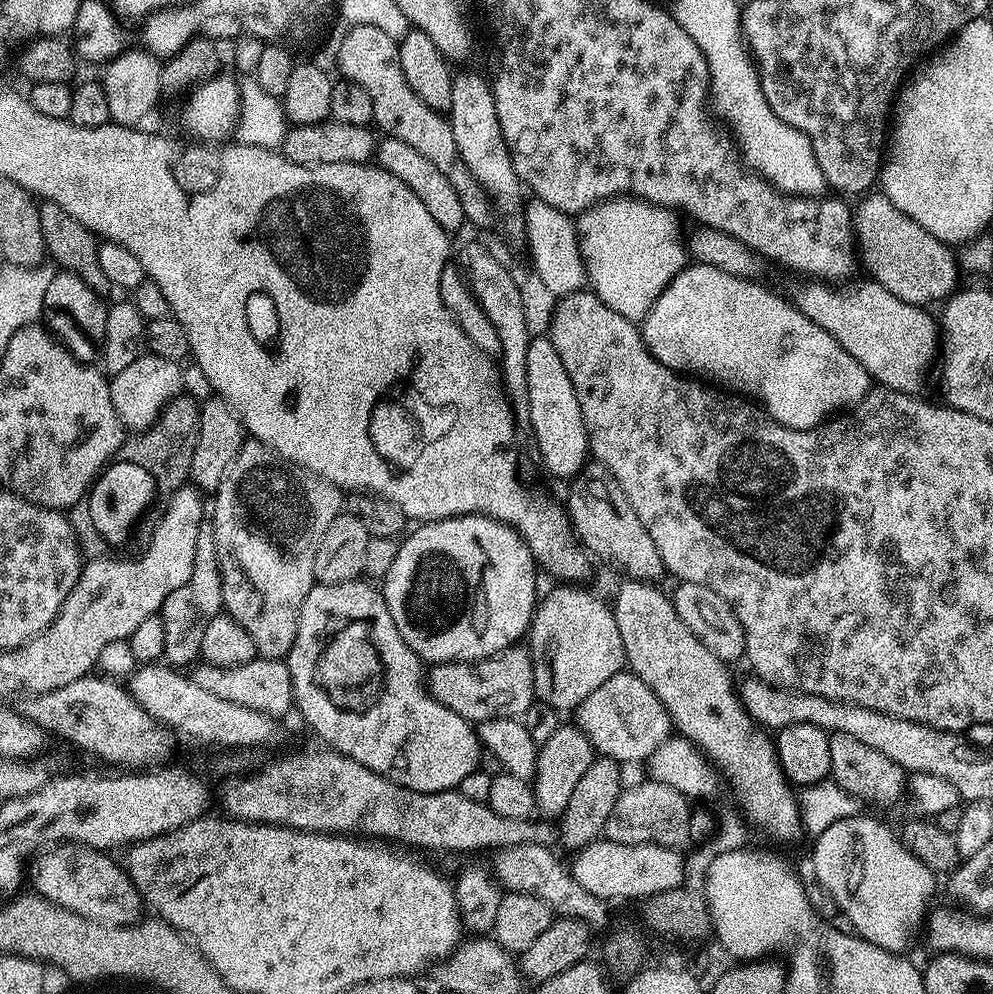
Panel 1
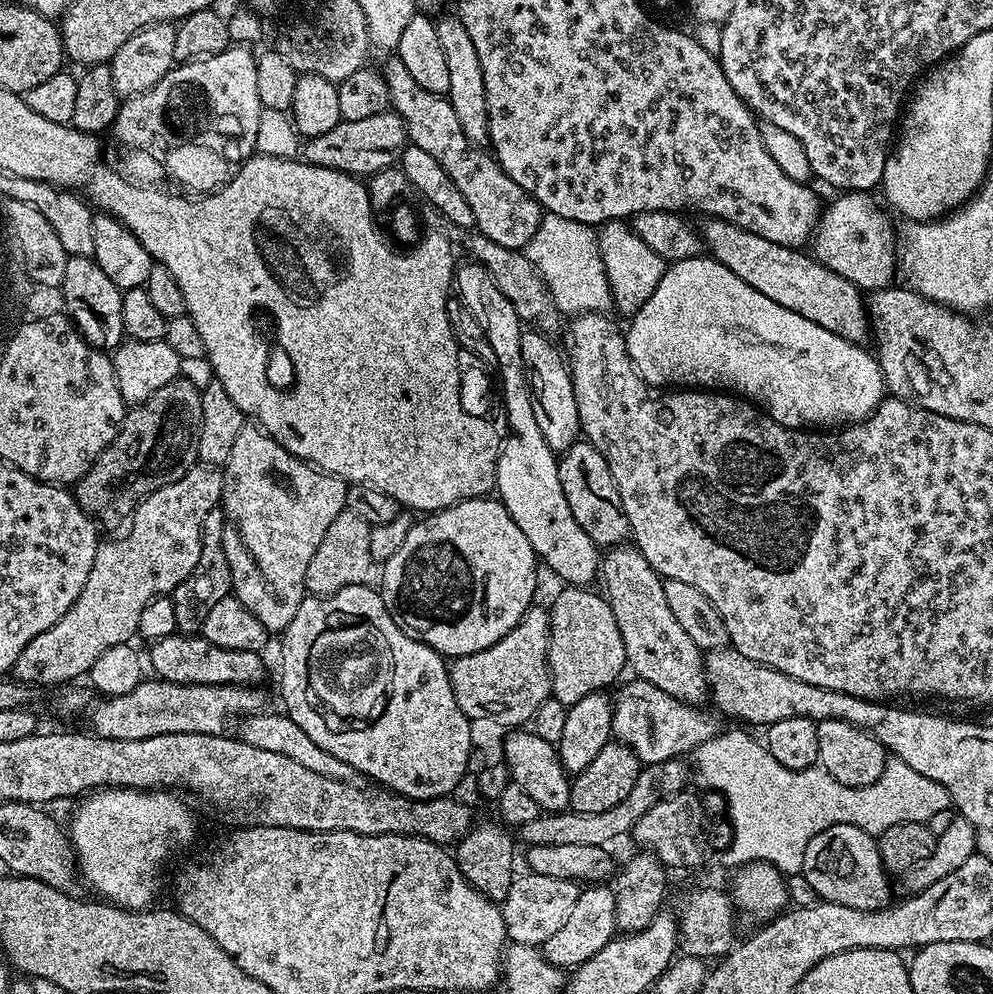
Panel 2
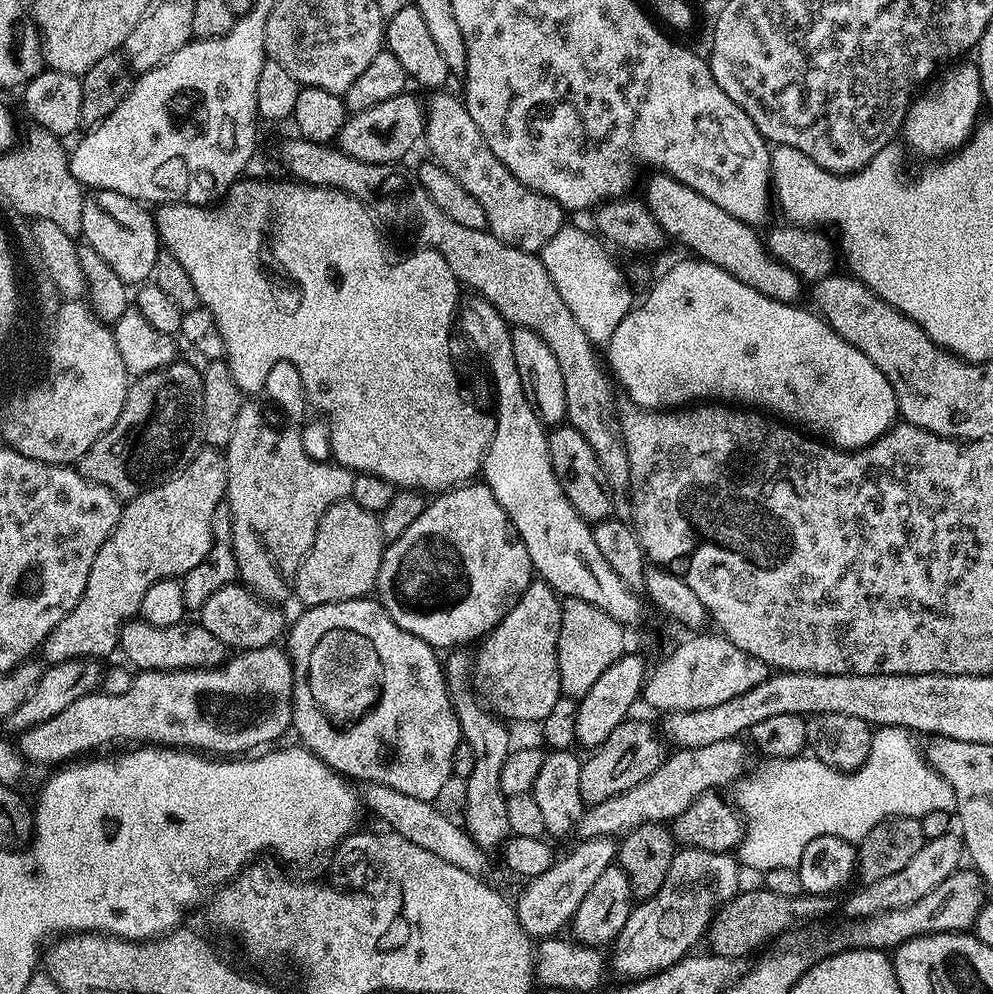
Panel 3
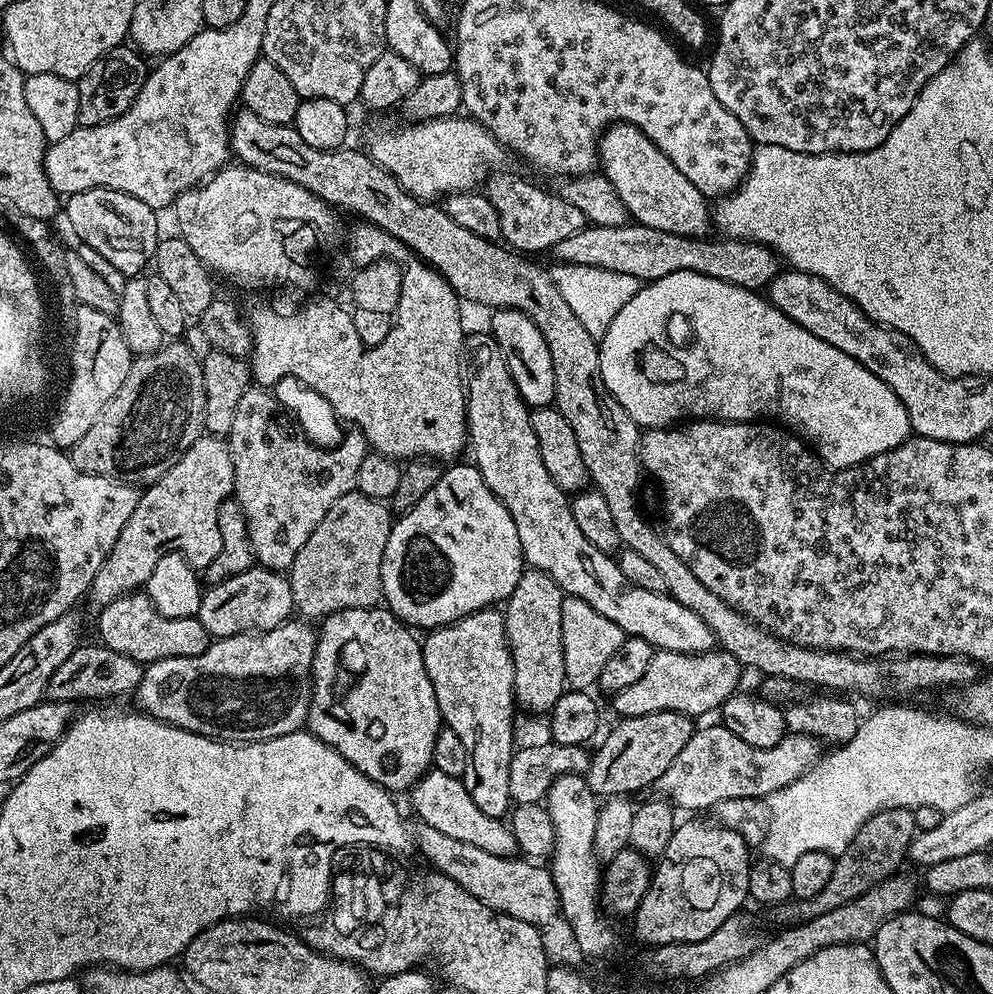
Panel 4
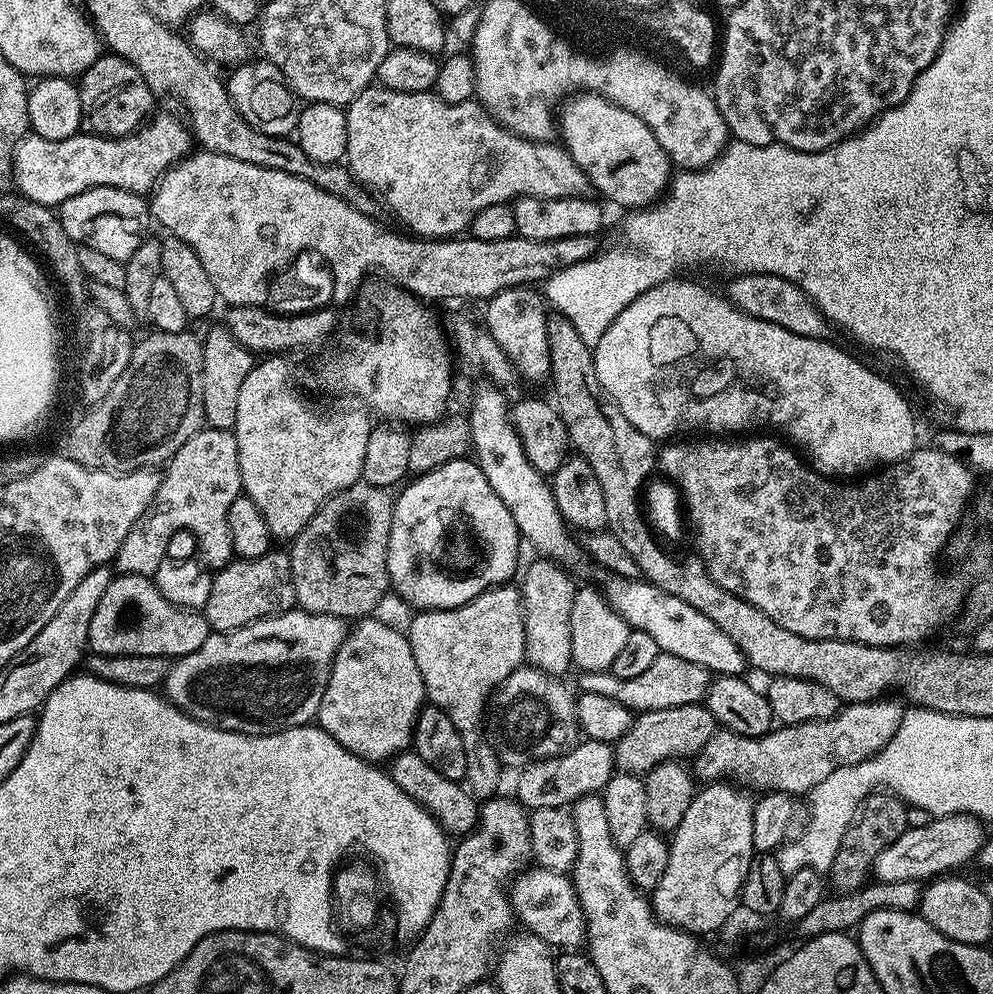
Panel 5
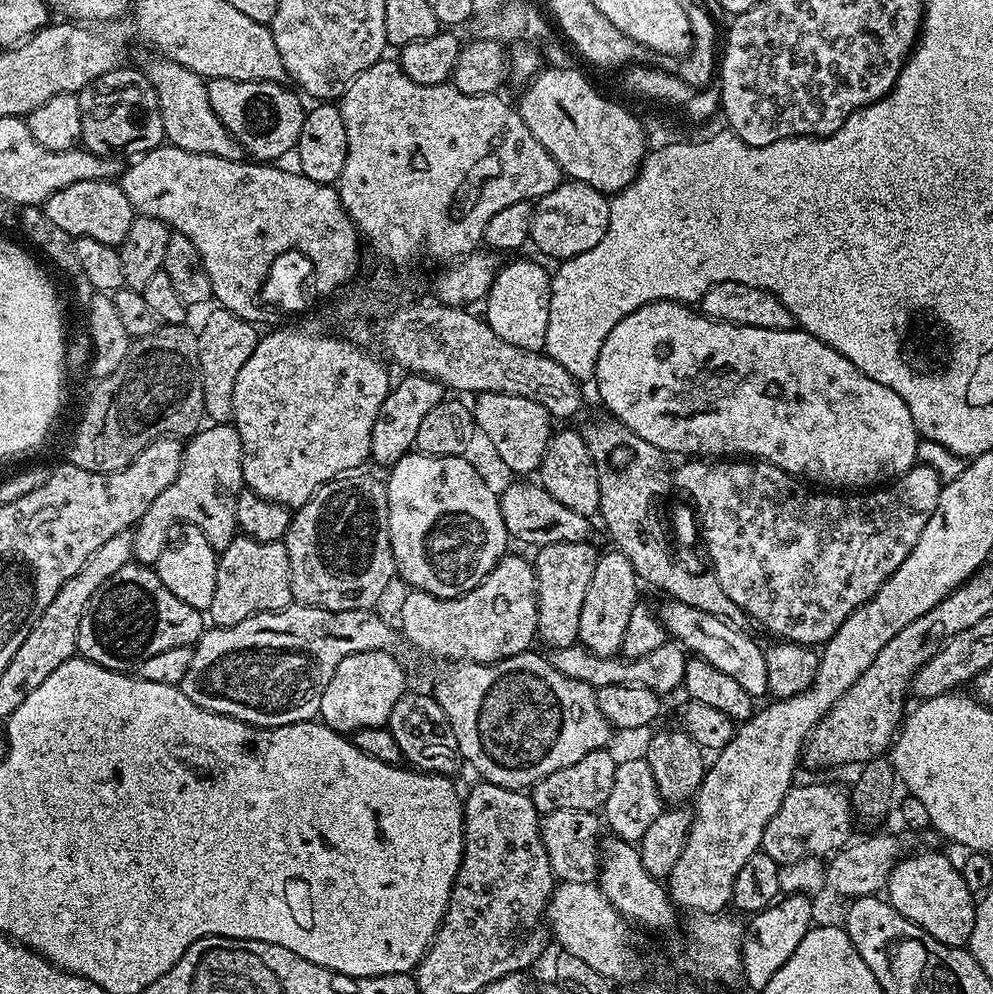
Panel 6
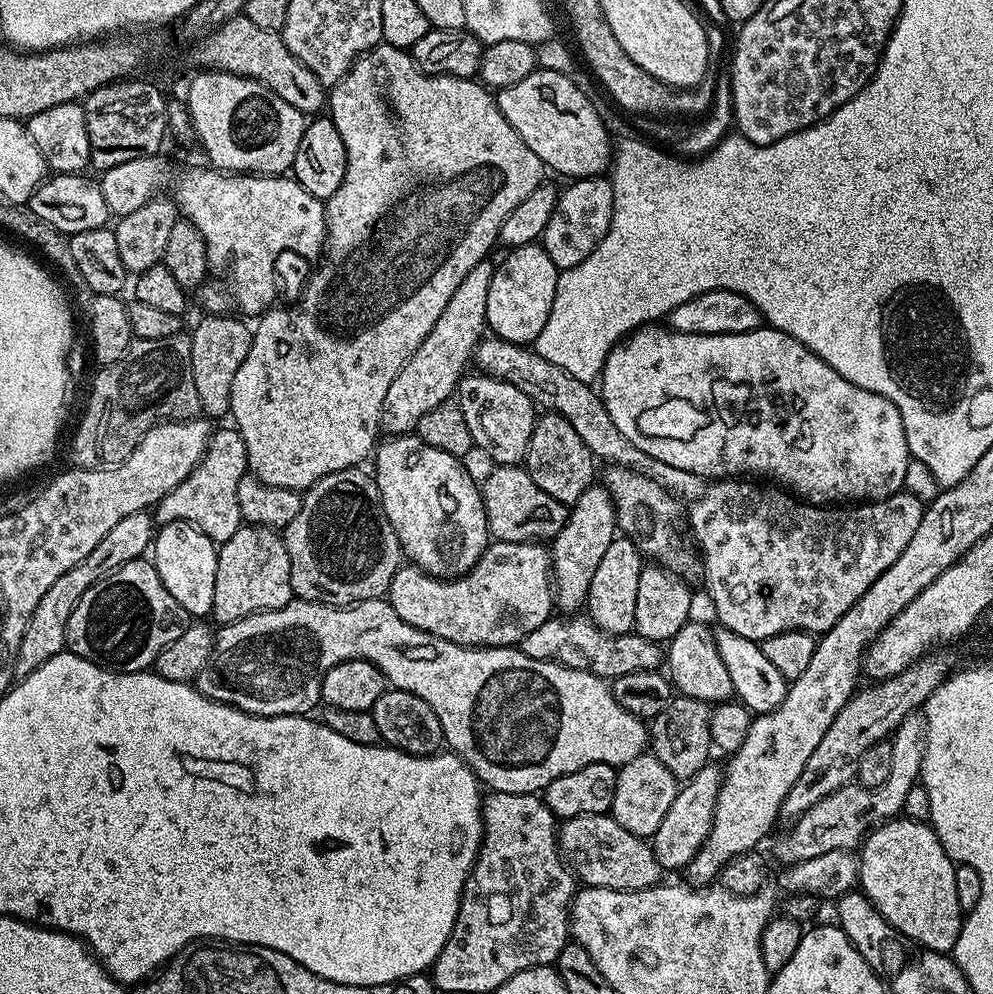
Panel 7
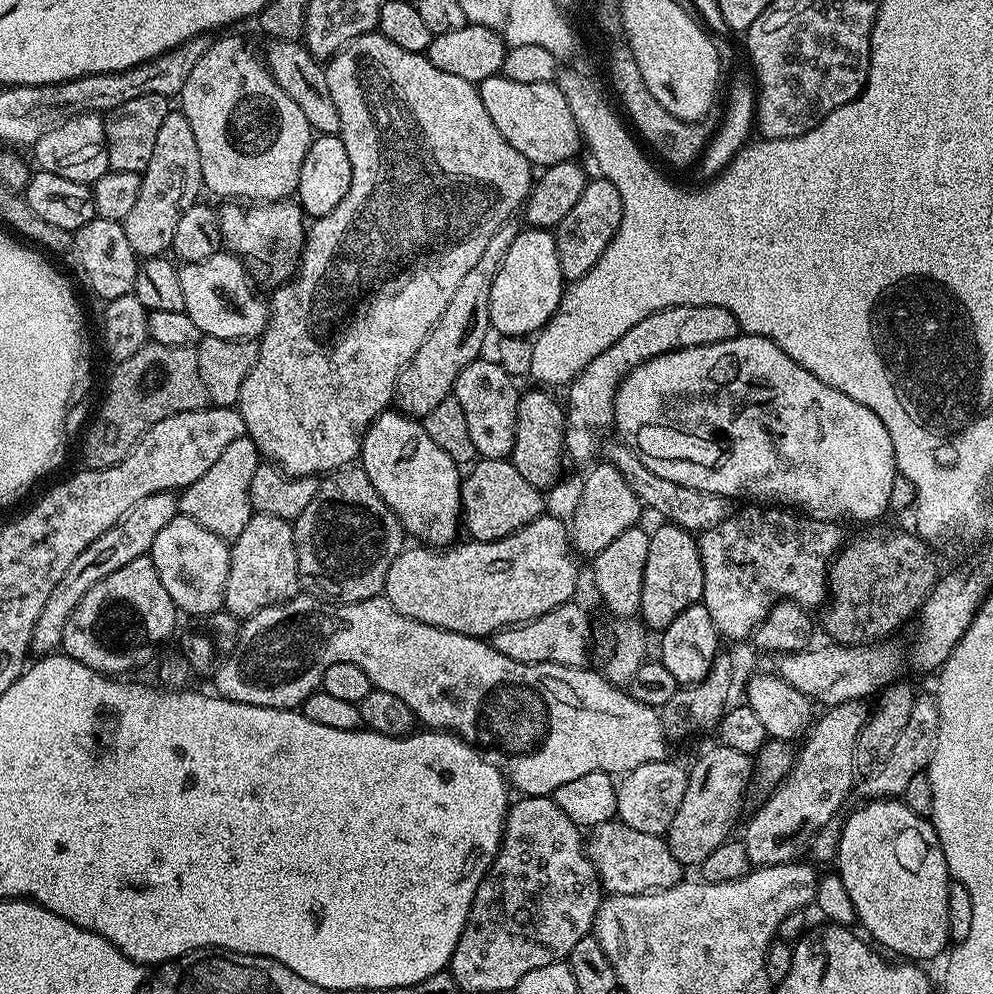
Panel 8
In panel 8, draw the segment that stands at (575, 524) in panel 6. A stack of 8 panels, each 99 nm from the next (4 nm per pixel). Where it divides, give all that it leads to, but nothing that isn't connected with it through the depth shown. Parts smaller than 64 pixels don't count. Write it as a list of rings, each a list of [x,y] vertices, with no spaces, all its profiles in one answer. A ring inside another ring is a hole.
[[[477,459],[460,481],[463,531],[468,531],[472,535],[469,537],[476,542],[506,538],[534,522],[539,516],[545,515],[544,496],[545,493],[541,489],[535,488],[530,482],[526,482],[526,478],[522,478],[522,474],[518,474],[511,459]]]

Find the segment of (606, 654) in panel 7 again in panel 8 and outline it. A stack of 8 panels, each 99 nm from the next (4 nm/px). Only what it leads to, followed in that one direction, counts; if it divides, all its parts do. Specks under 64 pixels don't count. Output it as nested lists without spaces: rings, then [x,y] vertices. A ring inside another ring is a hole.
[[[569,602],[525,624],[493,632],[490,643],[494,650],[498,650],[498,654],[506,654],[506,658],[514,658],[514,662],[567,664],[570,668],[578,668],[585,663],[584,651],[588,648],[588,631],[591,628],[587,614],[576,602]]]

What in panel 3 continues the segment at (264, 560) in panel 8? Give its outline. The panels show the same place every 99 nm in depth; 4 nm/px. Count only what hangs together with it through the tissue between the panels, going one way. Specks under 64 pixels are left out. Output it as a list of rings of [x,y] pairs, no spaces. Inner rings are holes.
[[[237,582],[222,586],[222,590],[214,590],[214,594],[206,598],[206,606],[198,609],[198,622],[230,650],[249,652],[276,644],[279,636],[281,639],[285,635],[286,620],[284,624],[284,612],[280,608],[283,607],[261,600],[251,588]]]

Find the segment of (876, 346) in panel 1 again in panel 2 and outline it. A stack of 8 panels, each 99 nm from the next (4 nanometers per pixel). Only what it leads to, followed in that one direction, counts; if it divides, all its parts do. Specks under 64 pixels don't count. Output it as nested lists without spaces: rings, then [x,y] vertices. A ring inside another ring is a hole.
[[[708,218],[703,222],[705,249],[712,259],[726,266],[730,274],[738,274],[746,286],[754,286],[758,294],[766,294],[766,298],[778,302],[778,306],[786,306],[786,310],[794,310],[794,314],[818,322],[818,326],[830,330],[830,334],[838,334],[854,344],[865,343],[864,335],[867,337],[870,332],[870,317],[865,293],[854,282],[842,278],[842,274],[834,274],[834,270],[822,266],[807,251],[778,246],[778,242],[758,238],[758,234],[725,220]]]

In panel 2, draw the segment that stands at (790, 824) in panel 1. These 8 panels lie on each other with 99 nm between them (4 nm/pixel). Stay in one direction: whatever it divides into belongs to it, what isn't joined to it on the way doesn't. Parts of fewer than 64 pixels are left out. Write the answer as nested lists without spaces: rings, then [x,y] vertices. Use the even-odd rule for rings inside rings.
[[[617,546],[607,549],[602,556],[602,580],[604,576],[604,588],[608,605],[614,610],[614,622],[618,622],[618,634],[622,634],[622,646],[626,650],[628,659],[627,667],[633,668],[639,679],[658,686],[658,690],[666,690],[679,700],[685,700],[687,704],[703,705],[709,699],[708,679],[704,673],[702,650],[694,646],[694,642],[682,630],[682,625],[674,619],[674,613],[666,602],[666,590],[664,580],[646,562],[646,558],[635,546]]]

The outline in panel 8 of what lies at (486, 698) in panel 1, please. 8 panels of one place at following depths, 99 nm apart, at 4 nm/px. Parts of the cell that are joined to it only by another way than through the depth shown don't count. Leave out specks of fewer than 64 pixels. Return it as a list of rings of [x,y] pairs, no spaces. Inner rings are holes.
[[[601,462],[597,468],[591,468],[587,469],[588,477],[580,488],[580,497],[572,508],[572,520],[570,519],[573,549],[581,557],[584,555],[588,556],[587,558],[594,558],[599,552],[606,550],[606,546],[610,546],[610,542],[614,542],[614,538],[618,538],[622,530],[637,527],[641,523],[640,512],[642,513],[638,494],[634,494],[630,482],[622,478],[622,474],[613,464]]]

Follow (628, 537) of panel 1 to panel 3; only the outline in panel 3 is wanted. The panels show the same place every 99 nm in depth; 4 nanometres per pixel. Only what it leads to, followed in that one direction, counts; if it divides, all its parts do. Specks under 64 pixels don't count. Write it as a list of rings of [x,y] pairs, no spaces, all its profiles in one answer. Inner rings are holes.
[[[565,422],[553,427],[548,432],[548,449],[550,450],[550,466],[554,466],[554,474],[562,486],[562,494],[566,494],[566,498],[570,498],[570,506],[574,506],[574,510],[578,510],[578,514],[583,520],[595,522],[609,519],[613,515],[614,493],[598,462],[598,454],[592,449],[590,442],[586,442],[586,438],[582,438],[582,434],[577,428],[573,428],[571,424]]]

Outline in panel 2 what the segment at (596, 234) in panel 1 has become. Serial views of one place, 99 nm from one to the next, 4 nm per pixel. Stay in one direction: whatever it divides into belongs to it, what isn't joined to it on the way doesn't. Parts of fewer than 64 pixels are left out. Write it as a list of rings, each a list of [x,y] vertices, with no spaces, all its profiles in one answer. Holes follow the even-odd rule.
[[[609,220],[599,229],[600,253],[606,266],[608,281],[612,287],[612,302],[615,311],[620,311],[625,318],[636,315],[637,310],[654,294],[658,282],[662,278],[666,261],[656,254],[638,234],[623,220]]]

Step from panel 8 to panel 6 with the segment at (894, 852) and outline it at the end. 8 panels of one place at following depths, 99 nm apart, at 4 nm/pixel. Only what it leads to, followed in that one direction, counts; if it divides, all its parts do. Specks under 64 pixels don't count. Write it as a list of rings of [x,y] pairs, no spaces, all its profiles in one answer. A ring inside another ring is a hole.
[[[940,852],[905,855],[888,876],[886,899],[898,914],[910,918],[926,934],[951,948],[965,947],[974,930],[977,897],[963,880],[961,869]]]

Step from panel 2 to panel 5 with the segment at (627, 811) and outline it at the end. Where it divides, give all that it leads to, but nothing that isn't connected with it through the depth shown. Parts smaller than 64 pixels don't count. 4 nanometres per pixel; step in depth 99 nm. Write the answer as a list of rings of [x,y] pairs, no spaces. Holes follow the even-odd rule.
[[[892,698],[844,704],[830,718],[776,726],[765,736],[740,736],[737,732],[718,730],[702,751],[696,753],[695,775],[704,782],[735,782],[748,790],[760,788],[787,792],[793,798],[803,797],[818,782],[834,774],[834,770],[868,760],[894,738],[906,708],[899,699],[888,699]]]

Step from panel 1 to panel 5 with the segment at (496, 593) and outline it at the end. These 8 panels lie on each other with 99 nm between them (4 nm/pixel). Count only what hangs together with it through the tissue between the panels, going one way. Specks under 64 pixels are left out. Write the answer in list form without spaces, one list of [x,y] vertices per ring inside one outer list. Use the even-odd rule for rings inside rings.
[[[475,459],[451,460],[434,470],[421,472],[409,479],[399,492],[392,506],[388,539],[388,583],[393,593],[397,592],[406,603],[413,604],[413,609],[457,608],[486,590],[509,583],[517,575],[520,544],[522,548],[520,531],[510,510],[506,510],[506,502],[494,494],[494,486],[486,482],[486,474],[482,474]]]

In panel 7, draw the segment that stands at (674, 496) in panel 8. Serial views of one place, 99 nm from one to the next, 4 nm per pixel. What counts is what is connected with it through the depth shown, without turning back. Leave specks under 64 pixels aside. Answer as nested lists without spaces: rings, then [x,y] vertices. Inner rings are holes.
[[[492,334],[481,339],[476,348],[474,364],[484,375],[493,376],[495,380],[502,382],[510,382],[510,386],[518,386],[518,390],[522,390],[522,394],[526,394],[532,403],[541,409],[556,412],[562,418],[566,418],[570,426],[578,430],[578,438],[586,442],[586,446],[597,461],[605,460],[603,463],[608,466],[617,464],[623,468],[633,468],[636,472],[642,472],[651,480],[658,481],[680,502],[685,502],[684,500],[695,502],[703,494],[706,487],[705,477],[690,470],[678,470],[678,466],[666,466],[666,462],[658,462],[658,458],[650,458],[646,450],[638,450],[638,446],[634,446],[634,442],[630,442],[626,434],[622,434],[622,430],[614,426],[599,391],[592,384],[584,384],[578,378],[566,374],[566,370],[554,366],[554,362],[546,362],[546,358],[542,358],[531,347],[512,344],[509,340],[502,340]]]

